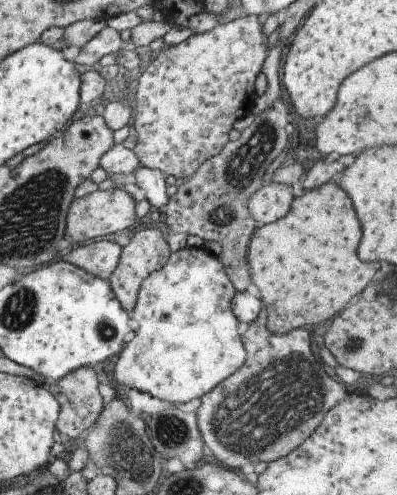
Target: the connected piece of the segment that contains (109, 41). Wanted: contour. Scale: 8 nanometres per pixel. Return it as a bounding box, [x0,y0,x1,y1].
[73,25,120,66]

